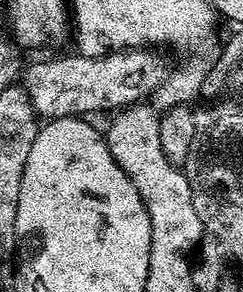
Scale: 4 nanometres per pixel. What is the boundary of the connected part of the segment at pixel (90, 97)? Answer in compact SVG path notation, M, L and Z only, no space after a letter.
M133 48L130 50L113 50L101 58L87 58L85 54L72 52L69 58L52 58L49 62L32 62L23 67L22 85L30 104L36 109L41 119L78 118L93 116L99 110L119 111L125 106L135 106L151 99L170 73L170 65L156 48Z

